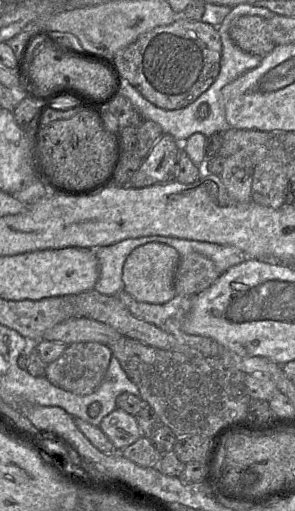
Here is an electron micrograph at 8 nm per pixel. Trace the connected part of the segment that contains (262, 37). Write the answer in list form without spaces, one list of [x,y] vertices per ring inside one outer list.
[[[242,16],[229,29],[230,38],[243,51],[266,57],[276,46],[267,19],[261,16]]]

